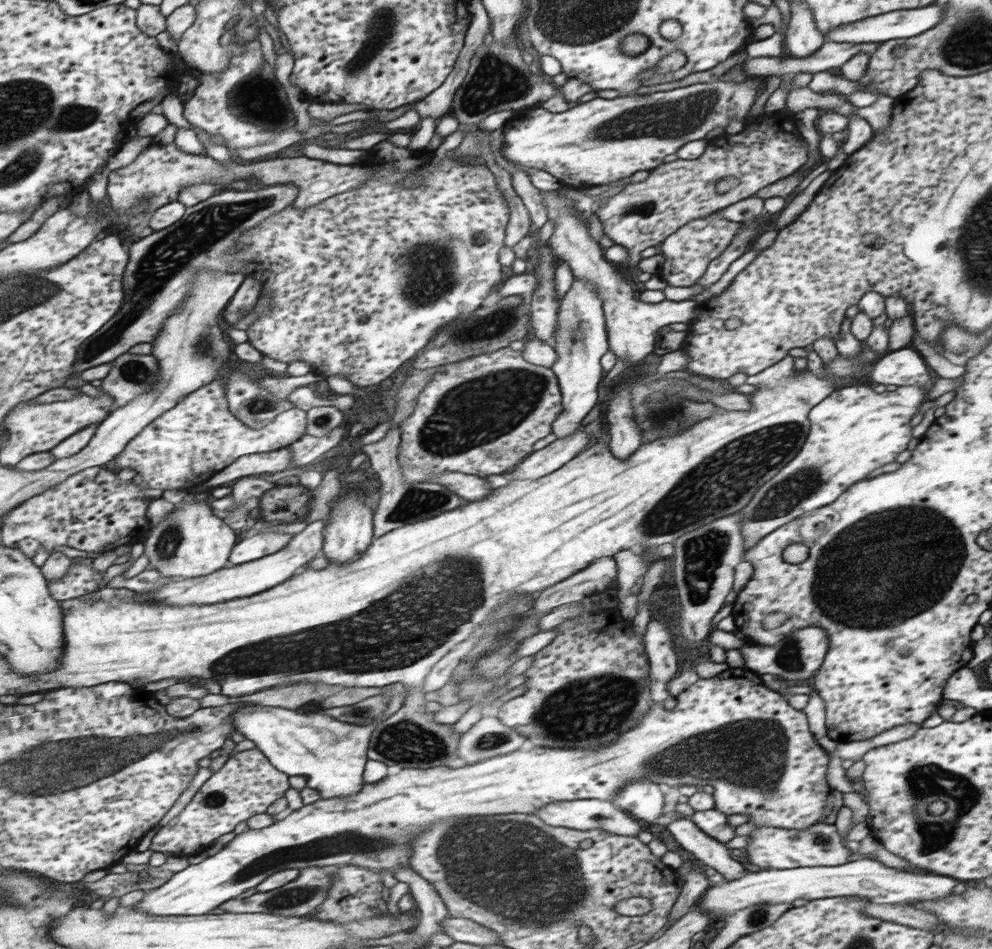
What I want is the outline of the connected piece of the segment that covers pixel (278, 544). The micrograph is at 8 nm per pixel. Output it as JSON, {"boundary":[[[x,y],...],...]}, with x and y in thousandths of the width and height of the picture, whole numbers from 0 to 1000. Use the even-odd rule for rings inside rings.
{"boundary":[[[273,561],[246,568],[234,580],[230,597],[249,594],[249,592],[255,592],[277,584],[291,574],[296,565]]]}

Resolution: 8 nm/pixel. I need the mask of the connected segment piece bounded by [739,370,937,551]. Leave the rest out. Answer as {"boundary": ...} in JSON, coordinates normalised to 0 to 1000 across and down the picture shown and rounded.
{"boundary":[[[936,390],[936,394],[940,395],[940,398],[930,407],[904,408],[900,412],[892,412],[889,415],[882,415],[880,411],[872,406],[842,409],[842,413],[840,413],[840,415],[836,415],[836,419],[832,419],[832,424],[828,424],[828,428],[820,428],[820,431],[816,432],[815,443],[818,451],[816,451],[816,457],[814,457],[814,462],[811,462],[811,470],[807,470],[802,482],[800,482],[797,487],[793,489],[781,503],[777,503],[773,506],[773,508],[768,511],[769,514],[763,515],[763,521],[761,521],[761,523],[759,523],[759,525],[757,525],[757,527],[745,538],[747,542],[746,563],[750,565],[749,571],[751,573],[751,580],[754,581],[755,577],[759,577],[759,575],[763,574],[769,567],[773,566],[783,556],[799,551],[799,548],[806,545],[808,542],[819,542],[822,536],[826,536],[832,532],[838,532],[852,515],[856,514],[859,510],[872,505],[872,502],[877,499],[878,495],[882,495],[882,493],[886,493],[886,491],[890,491],[890,489],[894,489],[894,487],[900,487],[900,483],[902,483],[908,474],[912,474],[912,472],[914,472],[914,464],[918,464],[916,443],[922,437],[922,435],[924,435],[924,429],[928,426],[930,427],[932,424],[934,409],[945,400],[945,397],[942,396],[940,391]]]}

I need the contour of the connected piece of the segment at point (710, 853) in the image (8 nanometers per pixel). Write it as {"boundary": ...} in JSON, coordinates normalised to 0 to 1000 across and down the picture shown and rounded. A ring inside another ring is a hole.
{"boundary":[[[682,858],[678,864],[670,865],[670,869],[686,894],[696,898],[699,905],[707,907],[709,913],[721,916],[730,924],[731,929],[743,927],[753,919],[747,909],[737,905],[736,895],[730,888],[712,880],[692,860]]]}

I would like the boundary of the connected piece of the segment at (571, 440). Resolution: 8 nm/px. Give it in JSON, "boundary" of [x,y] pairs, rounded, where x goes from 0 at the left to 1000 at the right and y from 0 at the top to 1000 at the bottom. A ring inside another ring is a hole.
{"boundary":[[[588,453],[582,454],[576,460],[560,463],[548,472],[532,478],[528,486],[523,487],[513,497],[517,506],[539,506],[546,504],[568,492],[581,482],[593,467],[593,459]]]}

